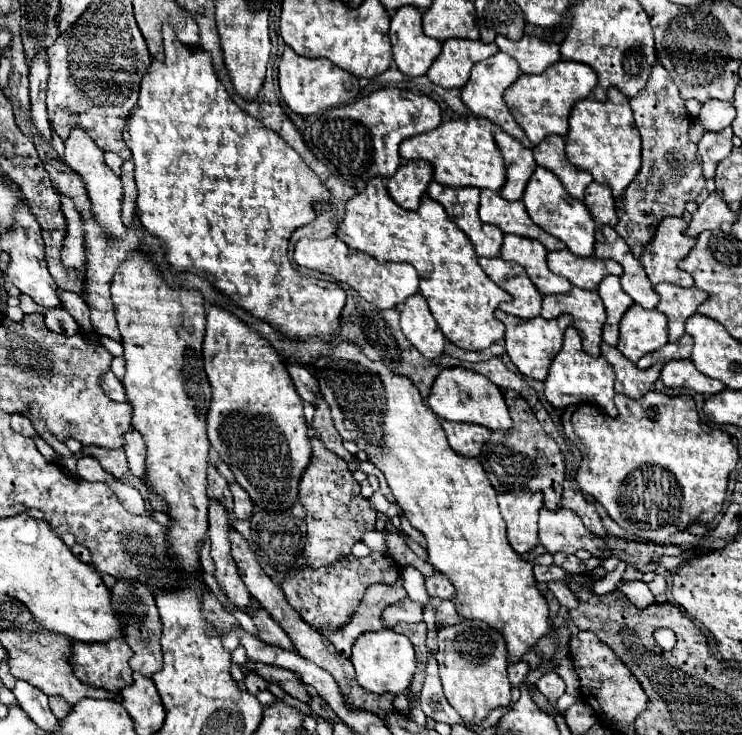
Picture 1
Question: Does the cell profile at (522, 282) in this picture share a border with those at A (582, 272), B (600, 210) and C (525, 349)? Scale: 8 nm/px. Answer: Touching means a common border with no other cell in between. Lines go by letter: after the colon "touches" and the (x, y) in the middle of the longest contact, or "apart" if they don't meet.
A: apart
B: apart
C: touches (517, 316)

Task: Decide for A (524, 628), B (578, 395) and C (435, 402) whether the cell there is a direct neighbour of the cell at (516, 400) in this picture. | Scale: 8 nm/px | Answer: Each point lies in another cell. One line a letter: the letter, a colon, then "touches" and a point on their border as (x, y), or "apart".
A: touches (487, 476)
B: apart
C: touches (509, 415)

